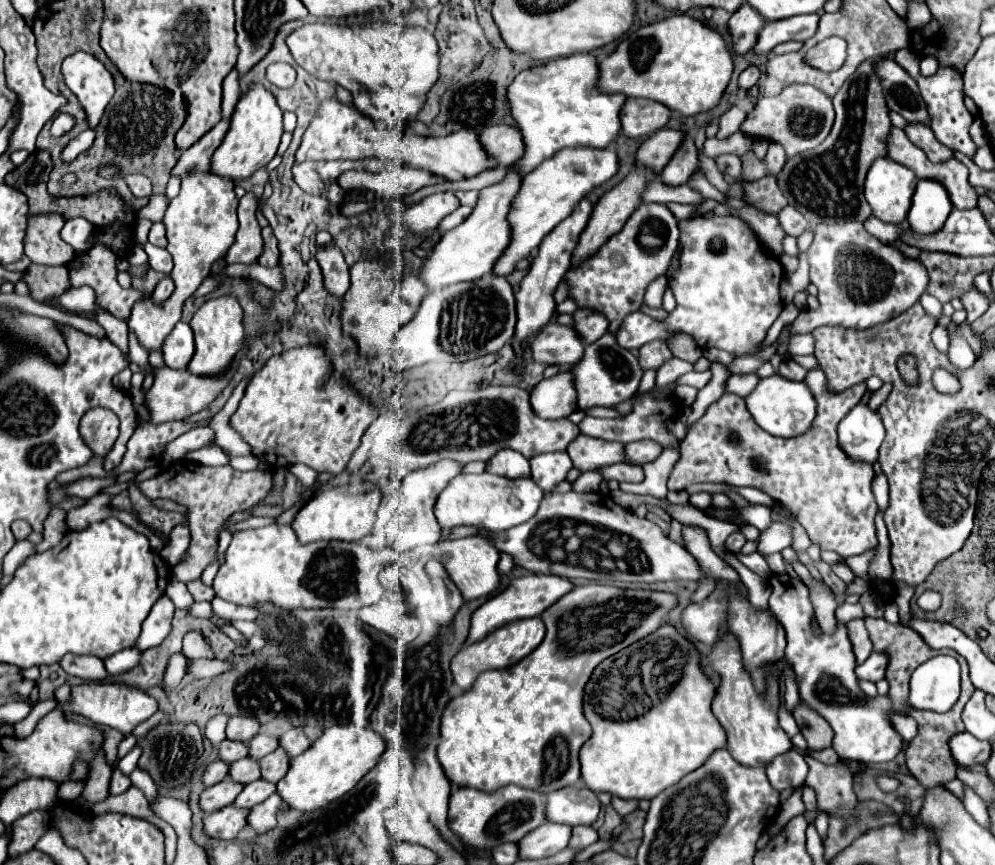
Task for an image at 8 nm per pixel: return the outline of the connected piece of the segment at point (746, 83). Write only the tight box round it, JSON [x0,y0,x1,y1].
[739,66,761,90]

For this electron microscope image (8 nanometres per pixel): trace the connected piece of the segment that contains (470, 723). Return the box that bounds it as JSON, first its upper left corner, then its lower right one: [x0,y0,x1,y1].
[437,584,677,794]

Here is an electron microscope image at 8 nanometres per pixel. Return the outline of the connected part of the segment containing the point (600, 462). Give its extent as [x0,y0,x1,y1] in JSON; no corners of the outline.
[567,434,625,472]

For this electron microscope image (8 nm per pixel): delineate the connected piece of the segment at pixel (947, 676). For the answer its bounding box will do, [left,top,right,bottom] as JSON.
[909,656,959,712]

